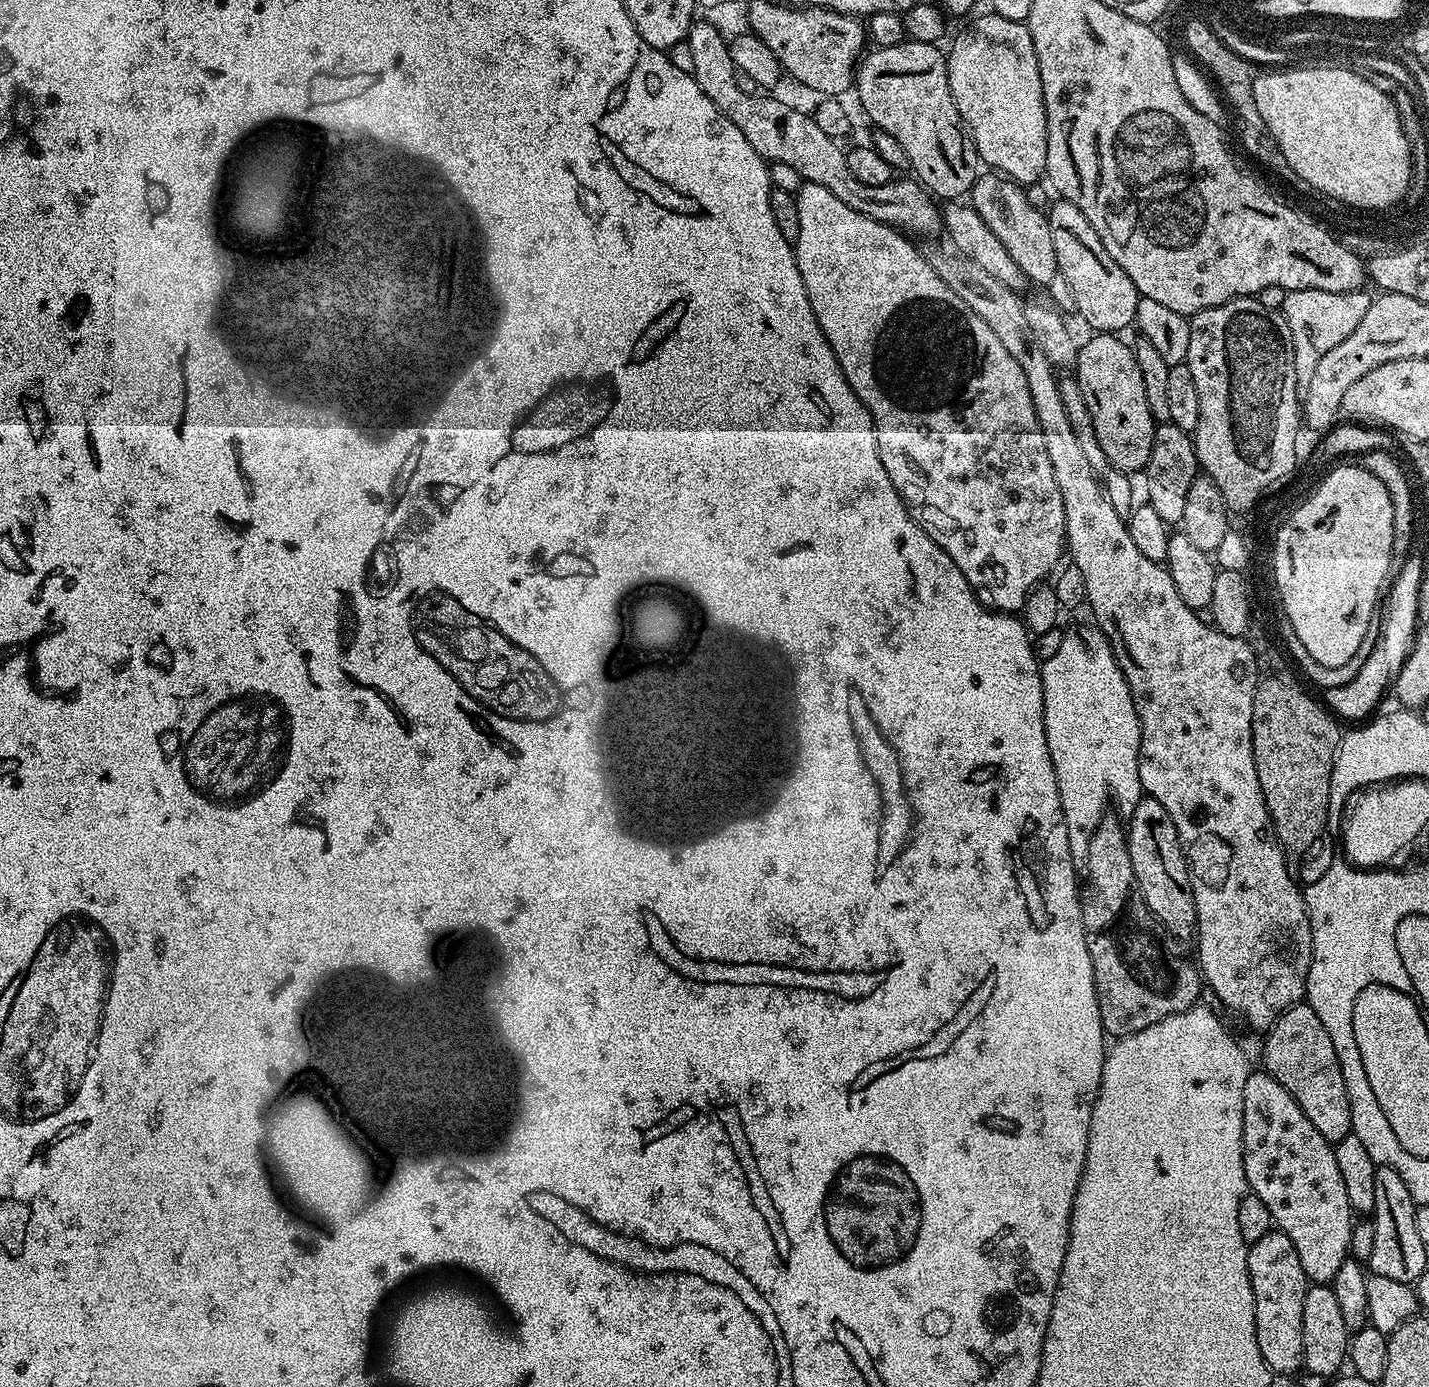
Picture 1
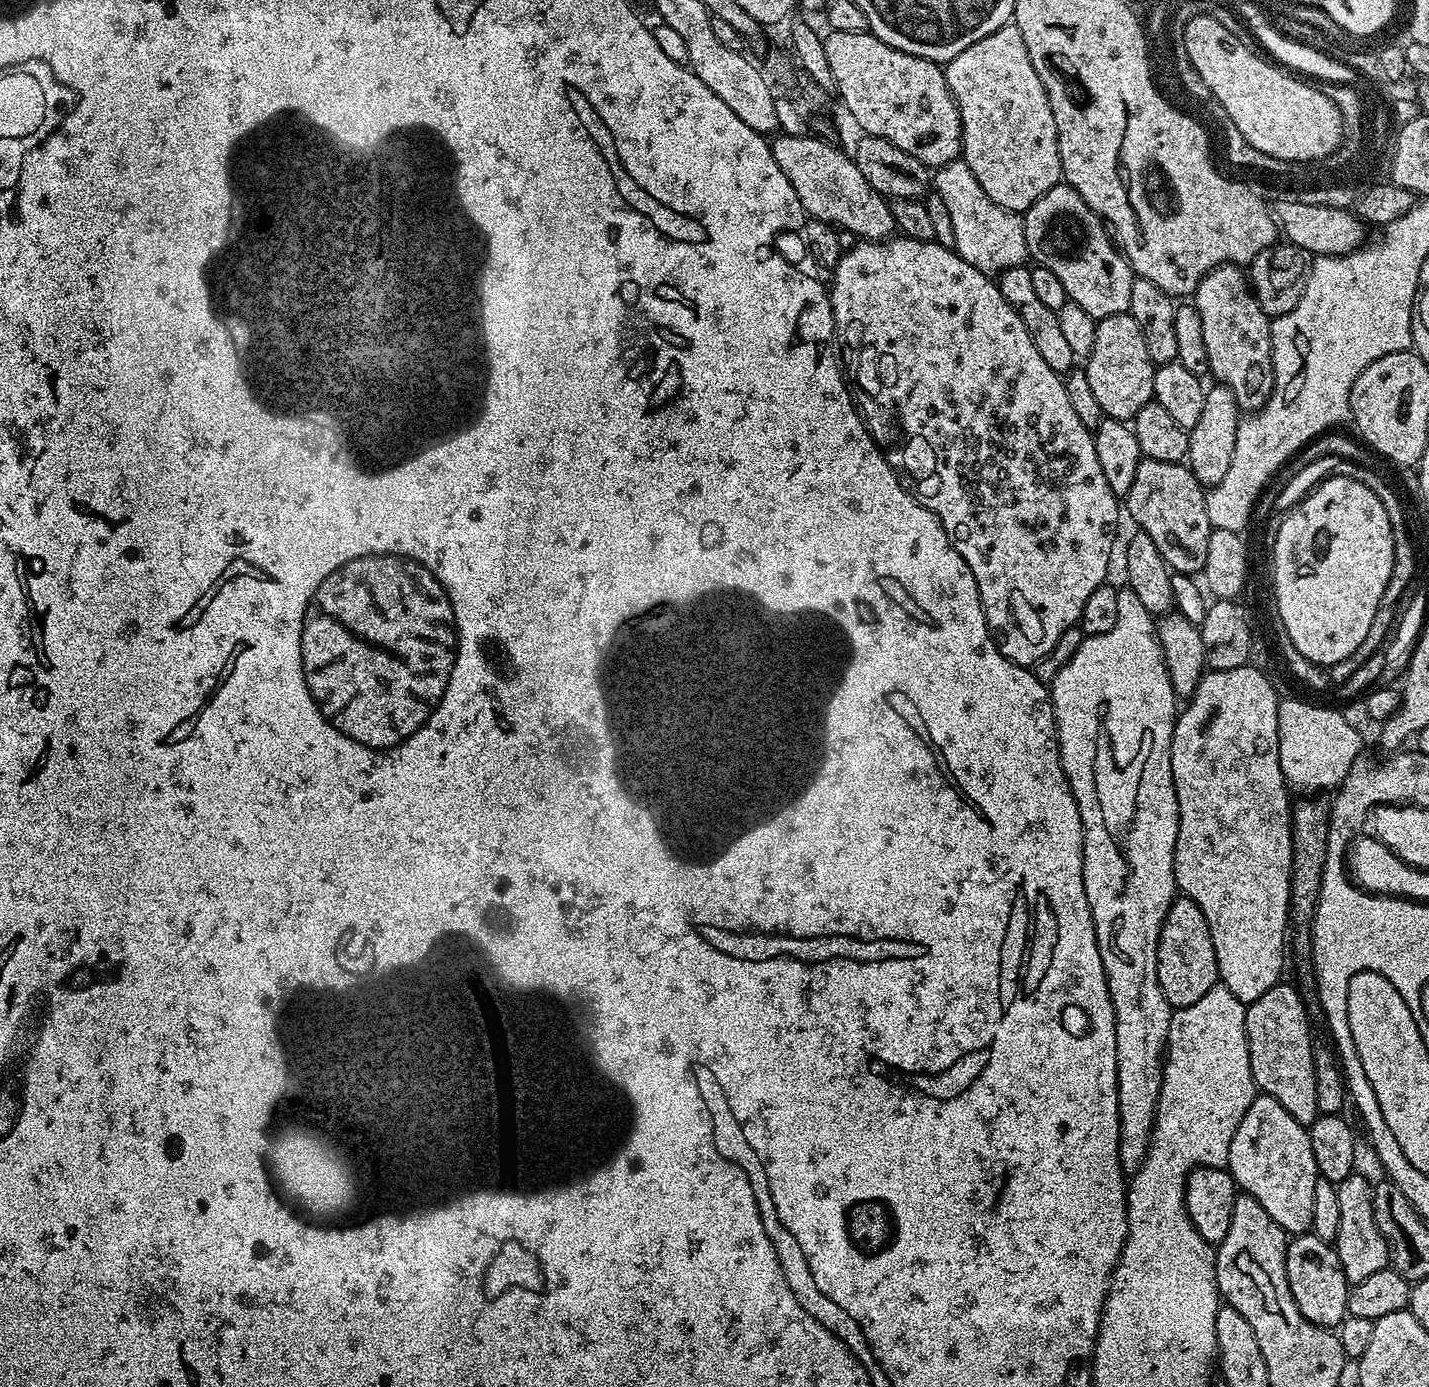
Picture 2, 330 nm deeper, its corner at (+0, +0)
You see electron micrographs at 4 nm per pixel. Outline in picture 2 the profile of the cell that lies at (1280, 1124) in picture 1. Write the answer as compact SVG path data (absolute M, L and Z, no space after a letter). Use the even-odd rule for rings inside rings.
M1257 1094L1250 1110L1234 1130L1226 1165L1236 1179L1241 1193L1258 1198L1262 1210L1289 1234L1304 1234L1311 1229L1314 1218L1314 1186L1320 1176L1311 1150L1309 1129L1294 1122L1274 1098Z

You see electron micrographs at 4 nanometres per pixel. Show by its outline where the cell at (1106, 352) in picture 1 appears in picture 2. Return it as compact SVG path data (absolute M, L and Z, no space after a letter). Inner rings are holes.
M1127 312L1096 321L1094 350L1086 357L1086 364L1090 387L1094 389L1094 398L1105 417L1130 422L1142 406L1153 403L1157 365L1153 364L1146 350L1146 338L1142 338L1138 322L1134 322Z

